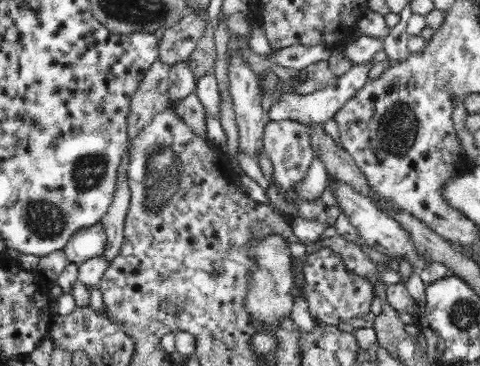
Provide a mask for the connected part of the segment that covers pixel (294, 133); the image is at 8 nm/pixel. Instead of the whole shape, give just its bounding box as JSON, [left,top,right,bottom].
[263,120,326,220]

